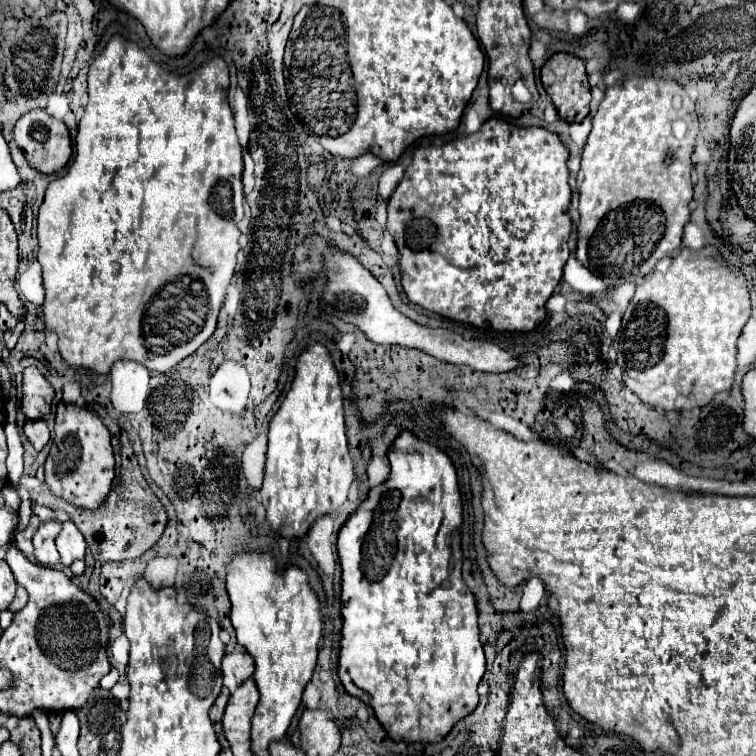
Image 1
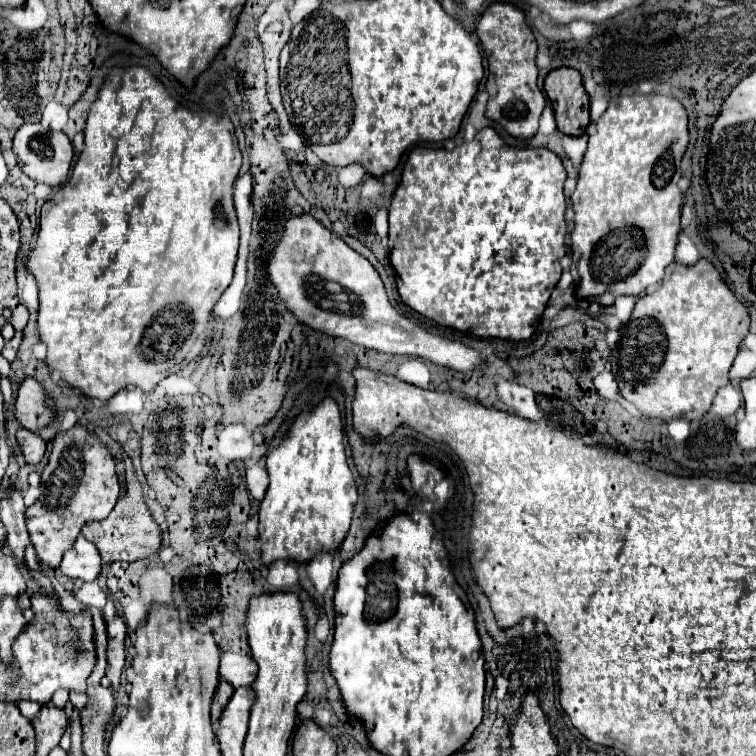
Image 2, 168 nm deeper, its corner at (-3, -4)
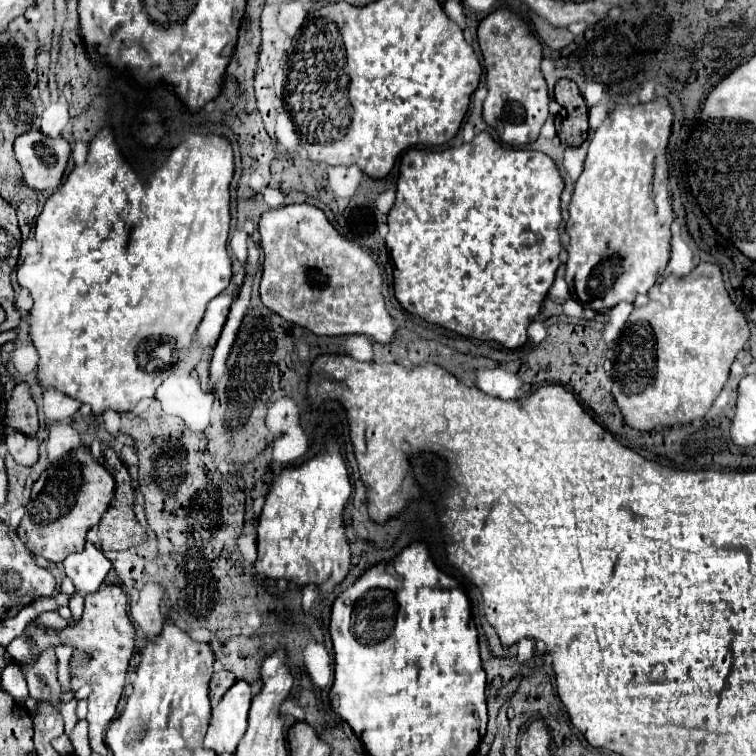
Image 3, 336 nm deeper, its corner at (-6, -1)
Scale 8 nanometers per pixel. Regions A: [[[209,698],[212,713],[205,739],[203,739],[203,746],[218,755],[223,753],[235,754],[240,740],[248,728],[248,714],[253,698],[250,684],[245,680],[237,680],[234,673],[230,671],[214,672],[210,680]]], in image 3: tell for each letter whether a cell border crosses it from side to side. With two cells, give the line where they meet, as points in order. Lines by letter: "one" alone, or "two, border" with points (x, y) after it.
A: two, border (237, 680), (224, 694), (212, 707)

